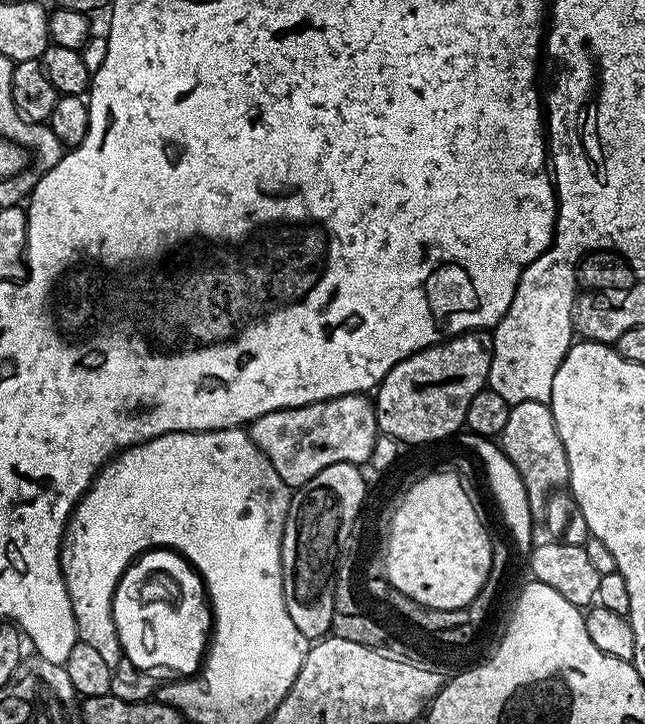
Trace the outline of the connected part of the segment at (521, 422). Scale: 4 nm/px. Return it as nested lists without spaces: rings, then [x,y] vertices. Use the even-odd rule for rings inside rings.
[[[518,402],[511,405],[498,443],[526,486],[532,515],[536,518],[543,517],[548,499],[568,482],[566,450],[562,446],[562,438],[558,438],[558,426],[554,422],[551,407],[542,402]]]

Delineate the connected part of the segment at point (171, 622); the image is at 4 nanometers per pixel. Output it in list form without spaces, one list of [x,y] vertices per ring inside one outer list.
[[[153,548],[133,560],[116,587],[112,613],[120,639],[120,650],[127,663],[153,674],[173,672],[173,677],[176,678],[187,678],[199,673],[210,647],[214,617],[200,573],[180,553],[173,552],[170,548]]]

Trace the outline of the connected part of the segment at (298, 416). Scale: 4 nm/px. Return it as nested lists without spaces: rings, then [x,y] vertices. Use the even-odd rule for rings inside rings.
[[[346,394],[338,398],[330,398],[326,402],[314,402],[297,408],[274,410],[270,414],[262,414],[262,418],[253,420],[247,425],[246,431],[249,438],[270,458],[270,466],[278,470],[278,478],[288,484],[289,489],[301,488],[314,474],[322,474],[326,466],[335,464],[355,464],[364,466],[371,461],[374,442],[378,435],[376,426],[376,406],[367,395]]]

